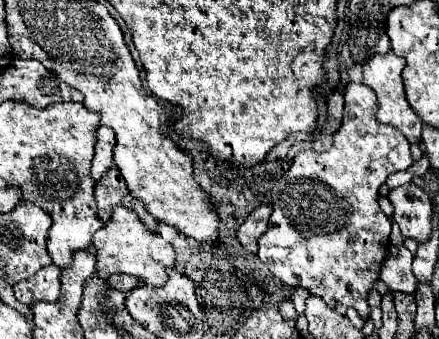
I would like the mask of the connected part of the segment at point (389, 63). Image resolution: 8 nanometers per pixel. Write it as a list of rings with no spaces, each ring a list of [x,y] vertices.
[[[388,52],[382,56],[370,56],[364,64],[362,64],[362,82],[372,88],[378,96],[378,110],[376,110],[376,118],[382,124],[390,124],[394,128],[398,128],[410,144],[418,144],[420,142],[420,134],[422,134],[422,120],[414,114],[414,110],[410,108],[410,104],[406,102],[404,96],[404,86],[402,86],[402,70],[404,70],[404,58]]]

